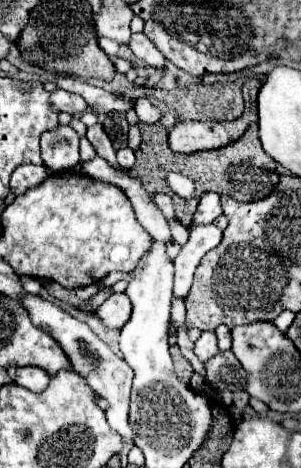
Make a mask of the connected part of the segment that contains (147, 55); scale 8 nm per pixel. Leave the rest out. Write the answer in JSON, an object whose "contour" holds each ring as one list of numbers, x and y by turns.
{"contour":[[143,32,131,36,129,48,131,48,131,52,133,52,139,60,143,60,145,64,149,64,149,66,153,66,153,68,165,68,165,56,157,50,157,46,155,46]]}

